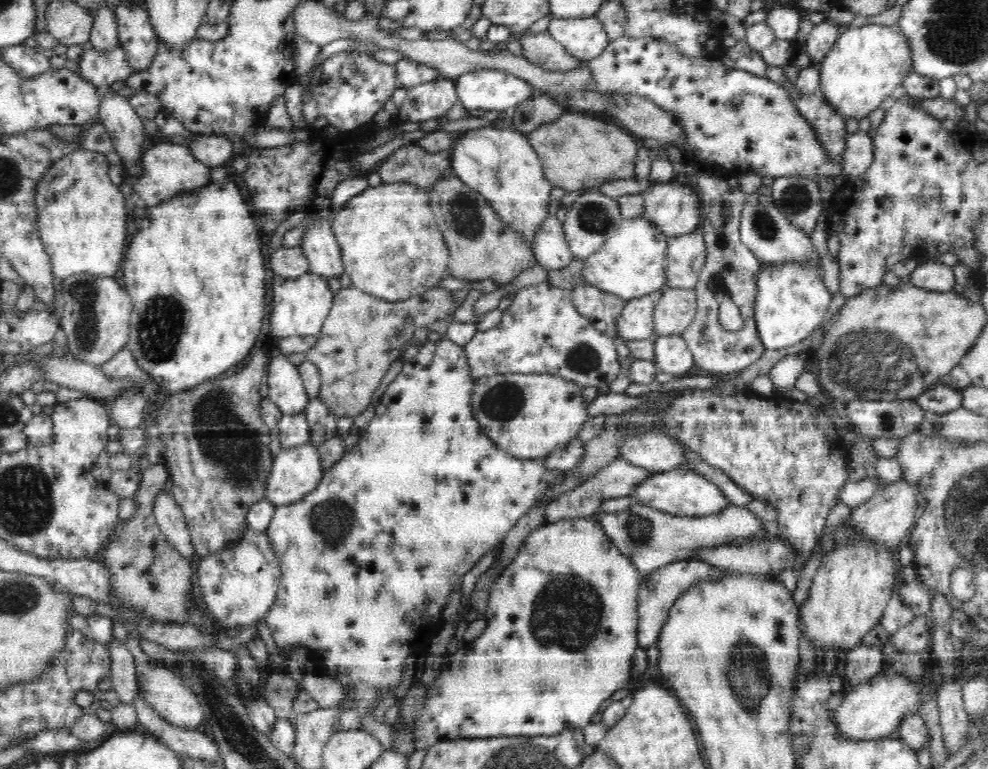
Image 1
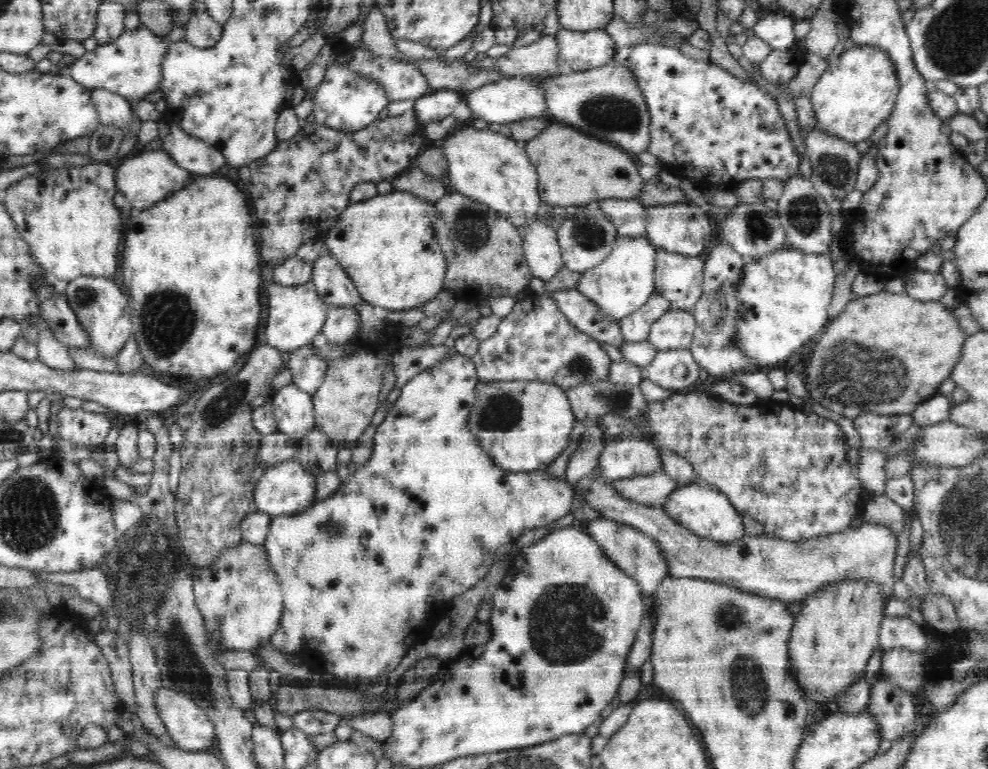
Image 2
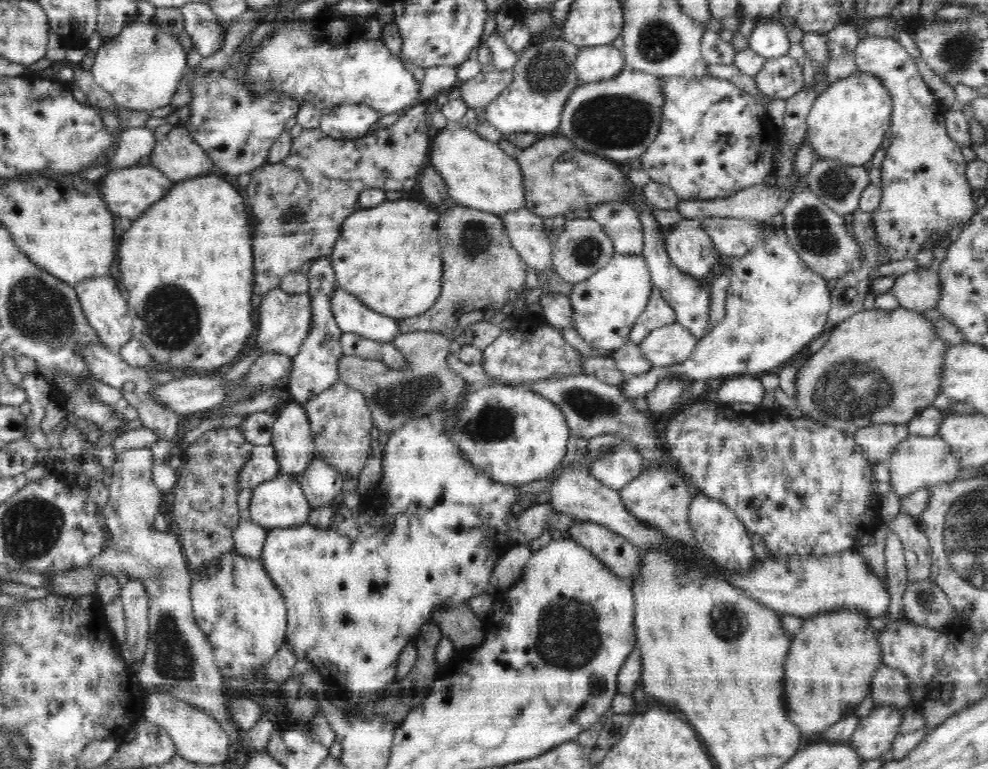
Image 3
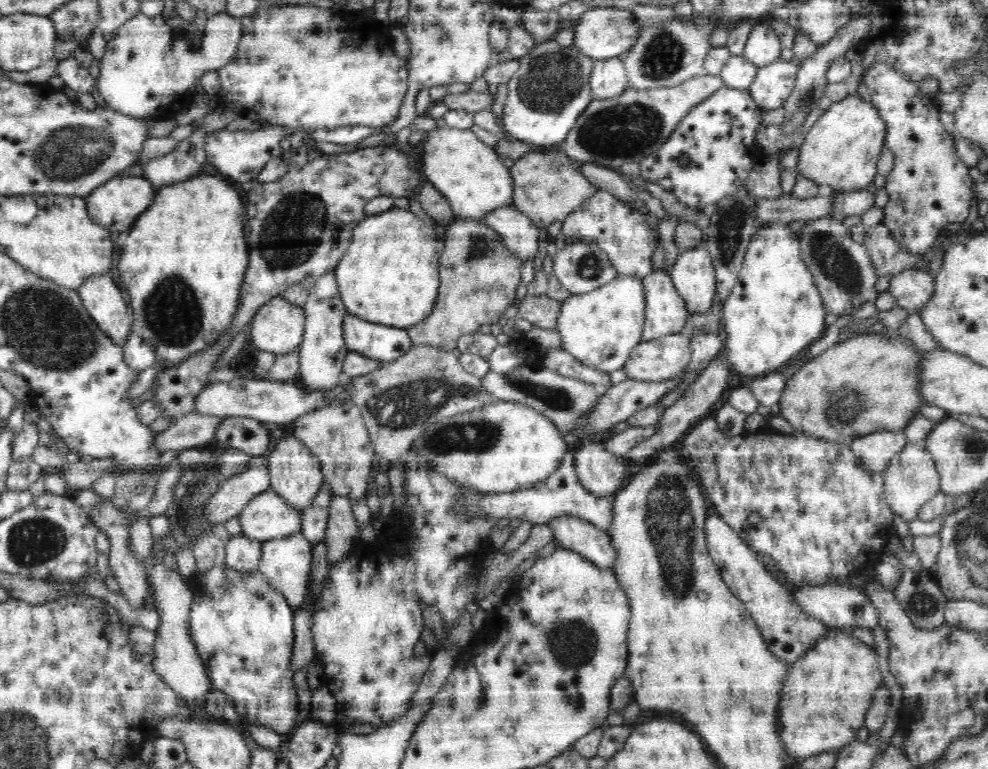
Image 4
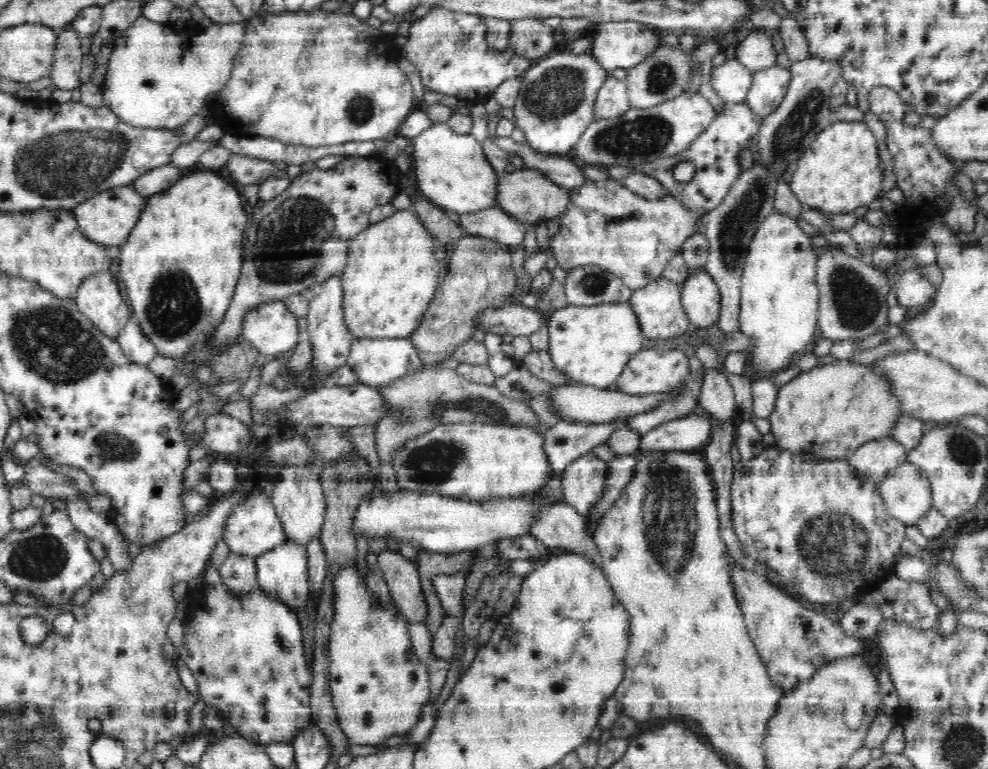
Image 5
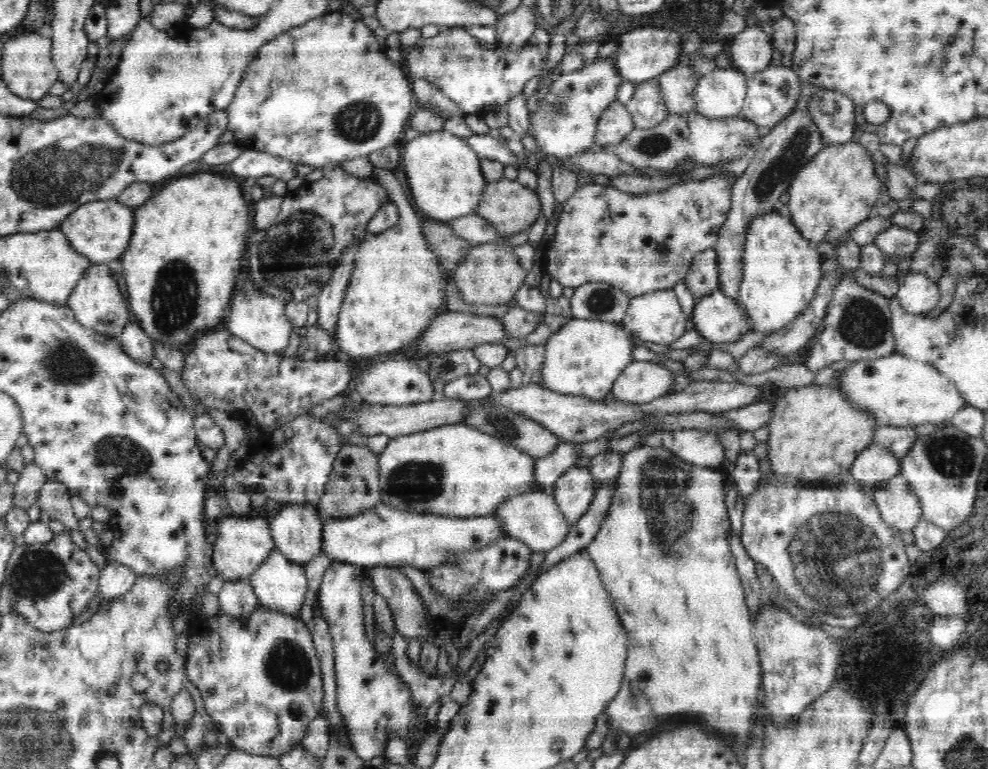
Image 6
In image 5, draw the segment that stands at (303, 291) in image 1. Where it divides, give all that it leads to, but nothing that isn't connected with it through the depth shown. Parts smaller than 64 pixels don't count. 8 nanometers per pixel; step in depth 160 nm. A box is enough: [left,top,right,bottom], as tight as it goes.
[241,301,298,358]

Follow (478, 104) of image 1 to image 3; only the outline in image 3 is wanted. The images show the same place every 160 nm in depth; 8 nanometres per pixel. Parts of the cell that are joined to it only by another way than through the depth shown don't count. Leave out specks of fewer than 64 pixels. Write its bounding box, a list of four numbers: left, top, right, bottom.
[481,38,579,136]

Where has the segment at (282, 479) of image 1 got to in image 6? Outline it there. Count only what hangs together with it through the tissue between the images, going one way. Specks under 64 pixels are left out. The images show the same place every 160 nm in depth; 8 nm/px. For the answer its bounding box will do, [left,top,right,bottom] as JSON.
[212,512,274,582]

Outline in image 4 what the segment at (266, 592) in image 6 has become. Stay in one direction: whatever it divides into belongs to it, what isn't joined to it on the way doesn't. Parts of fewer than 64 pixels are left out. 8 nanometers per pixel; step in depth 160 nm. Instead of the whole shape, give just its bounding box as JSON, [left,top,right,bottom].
[258,530,313,612]

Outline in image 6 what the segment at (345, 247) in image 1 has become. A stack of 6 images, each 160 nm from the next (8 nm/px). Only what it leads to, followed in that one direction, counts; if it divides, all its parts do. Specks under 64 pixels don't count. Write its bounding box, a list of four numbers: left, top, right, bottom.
[335,168,446,360]

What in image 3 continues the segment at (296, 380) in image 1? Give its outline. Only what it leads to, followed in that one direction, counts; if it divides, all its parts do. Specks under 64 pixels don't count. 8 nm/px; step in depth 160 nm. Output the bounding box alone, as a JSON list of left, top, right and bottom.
[272,400,317,480]

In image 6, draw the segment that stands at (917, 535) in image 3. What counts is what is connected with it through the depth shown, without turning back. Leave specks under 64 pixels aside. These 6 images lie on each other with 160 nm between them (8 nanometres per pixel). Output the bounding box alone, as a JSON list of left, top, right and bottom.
[874,485,922,532]

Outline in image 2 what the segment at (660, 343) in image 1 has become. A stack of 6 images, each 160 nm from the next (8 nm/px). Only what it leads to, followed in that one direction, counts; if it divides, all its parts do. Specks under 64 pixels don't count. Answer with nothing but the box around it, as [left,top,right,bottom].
[644,350,700,392]

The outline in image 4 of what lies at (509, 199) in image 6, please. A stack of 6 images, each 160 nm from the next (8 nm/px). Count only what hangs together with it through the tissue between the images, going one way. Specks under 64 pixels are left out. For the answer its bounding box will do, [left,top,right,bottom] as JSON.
[510,148,598,228]

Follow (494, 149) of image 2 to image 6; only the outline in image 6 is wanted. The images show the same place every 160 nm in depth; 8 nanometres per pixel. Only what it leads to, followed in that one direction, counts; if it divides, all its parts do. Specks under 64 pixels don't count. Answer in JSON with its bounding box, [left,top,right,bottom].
[401,130,488,221]

